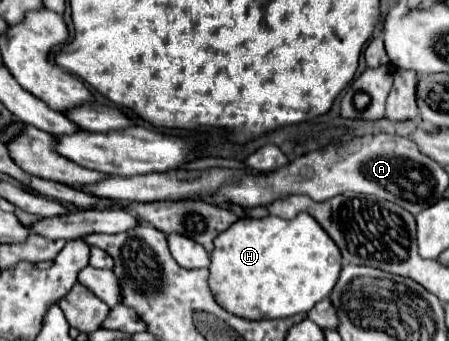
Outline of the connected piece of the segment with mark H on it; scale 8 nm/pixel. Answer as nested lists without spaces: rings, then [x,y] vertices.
[[[298,215],[294,221],[286,221],[280,217],[264,217],[264,219],[238,219],[226,233],[220,233],[214,239],[214,251],[210,253],[210,291],[220,307],[228,313],[260,321],[260,319],[282,319],[292,317],[296,313],[310,311],[318,301],[326,299],[336,285],[338,273],[342,269],[340,249],[334,245],[330,235],[310,217]]]

